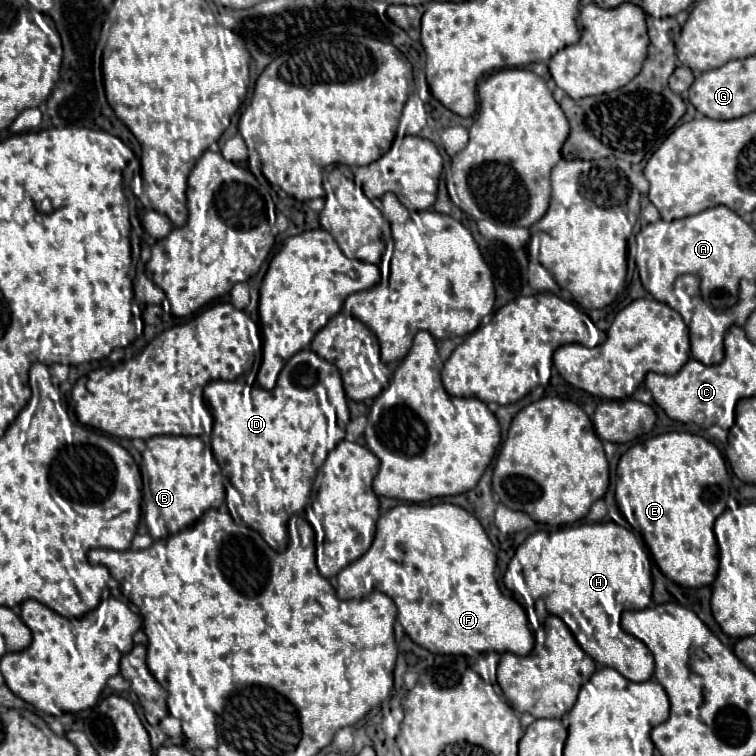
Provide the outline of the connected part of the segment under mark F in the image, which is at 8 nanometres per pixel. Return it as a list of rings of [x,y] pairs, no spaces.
[[[451,503],[439,505],[397,505],[377,521],[377,535],[369,551],[339,571],[337,595],[341,599],[361,599],[371,591],[389,595],[397,609],[397,621],[407,635],[421,647],[445,655],[479,655],[479,653],[515,653],[529,655],[535,637],[529,629],[525,609],[511,597],[503,595],[495,579],[495,551],[481,523],[465,509]]]

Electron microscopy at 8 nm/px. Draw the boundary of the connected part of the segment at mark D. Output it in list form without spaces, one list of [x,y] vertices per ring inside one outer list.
[[[301,351],[293,355],[281,369],[277,385],[271,391],[256,384],[261,357],[255,358],[245,383],[239,380],[211,381],[203,389],[203,399],[207,401],[207,407],[213,415],[211,447],[221,473],[225,476],[225,504],[231,517],[238,525],[245,525],[261,533],[261,537],[275,551],[285,551],[289,541],[287,521],[293,513],[301,513],[305,509],[315,473],[324,463],[329,451],[335,449],[335,445],[345,438],[349,407],[337,367],[325,359],[319,359],[313,351]]]

